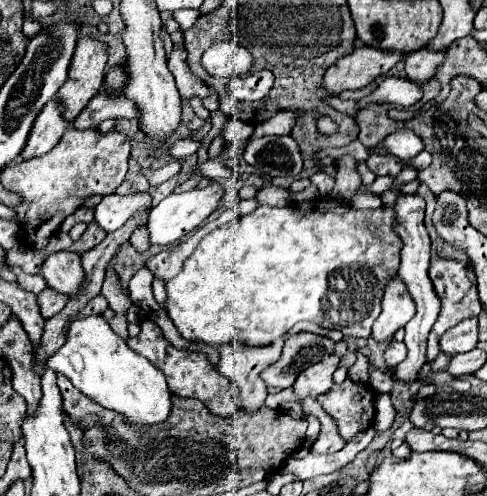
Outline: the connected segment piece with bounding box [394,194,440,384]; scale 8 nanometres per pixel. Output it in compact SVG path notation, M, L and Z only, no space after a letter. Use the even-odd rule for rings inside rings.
M404 194L402 198L396 200L394 204L394 214L396 214L396 234L398 238L402 240L402 262L400 262L400 278L406 282L408 286L408 292L412 296L412 300L416 302L416 316L404 326L406 330L406 338L404 338L404 344L408 346L408 356L402 364L398 364L398 368L394 370L396 378L404 384L410 384L420 368L426 364L426 338L428 338L428 332L432 328L432 324L436 322L438 318L438 310L440 310L440 300L432 288L432 282L428 278L428 266L430 266L430 236L428 236L428 230L424 228L424 198L416 196L416 194Z

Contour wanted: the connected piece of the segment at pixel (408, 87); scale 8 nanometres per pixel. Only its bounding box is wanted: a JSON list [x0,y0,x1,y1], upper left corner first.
[358,78,422,110]

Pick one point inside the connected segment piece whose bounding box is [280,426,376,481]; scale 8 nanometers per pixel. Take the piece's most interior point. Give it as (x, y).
(310, 466)

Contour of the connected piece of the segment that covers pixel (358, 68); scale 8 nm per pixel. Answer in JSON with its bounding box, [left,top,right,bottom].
[324,46,400,96]

